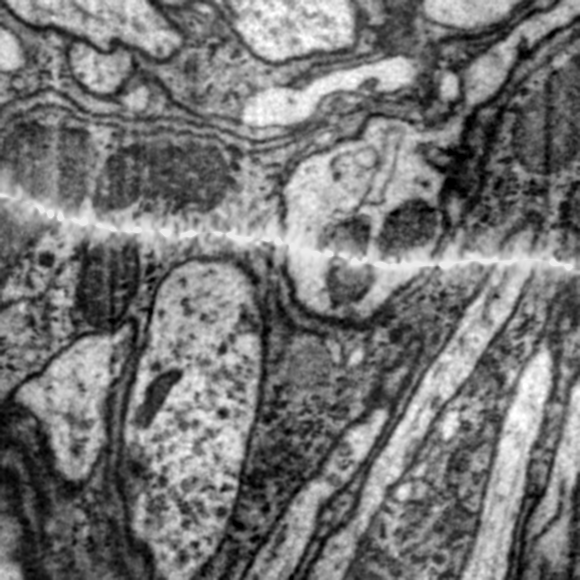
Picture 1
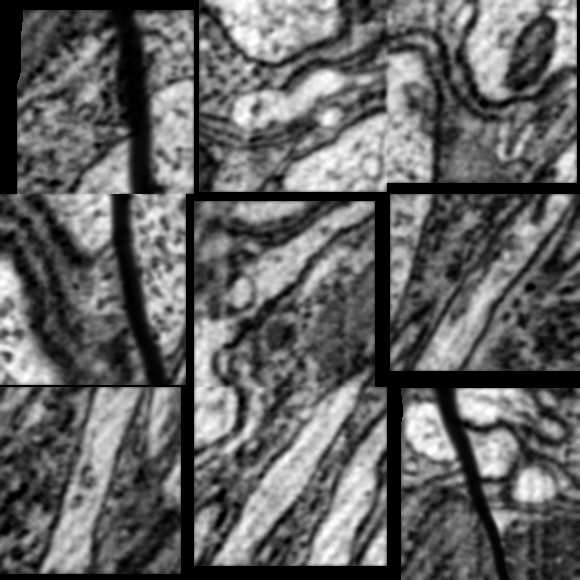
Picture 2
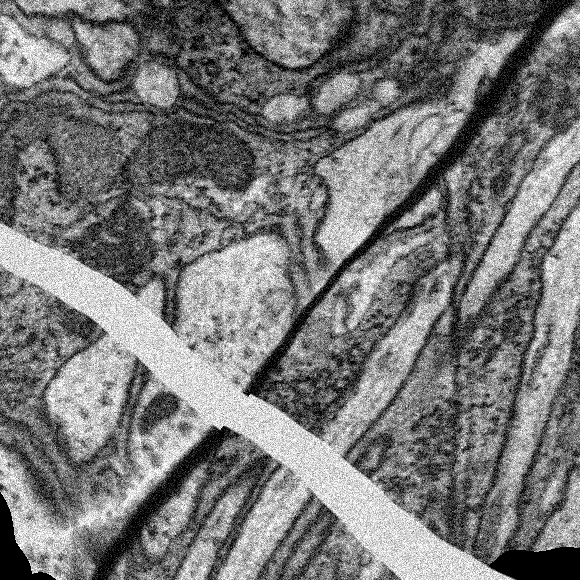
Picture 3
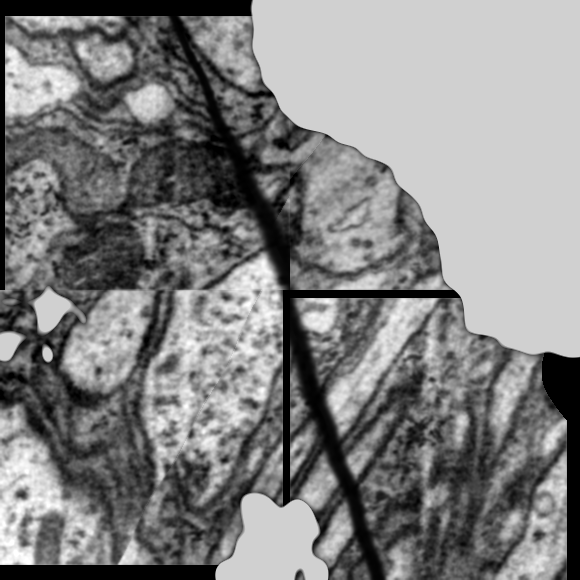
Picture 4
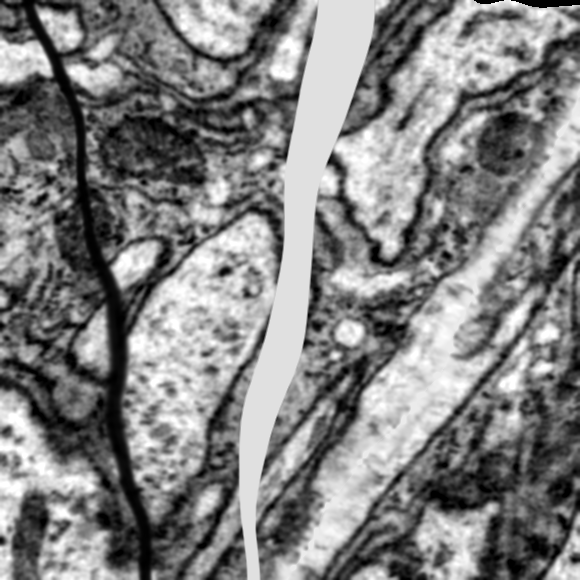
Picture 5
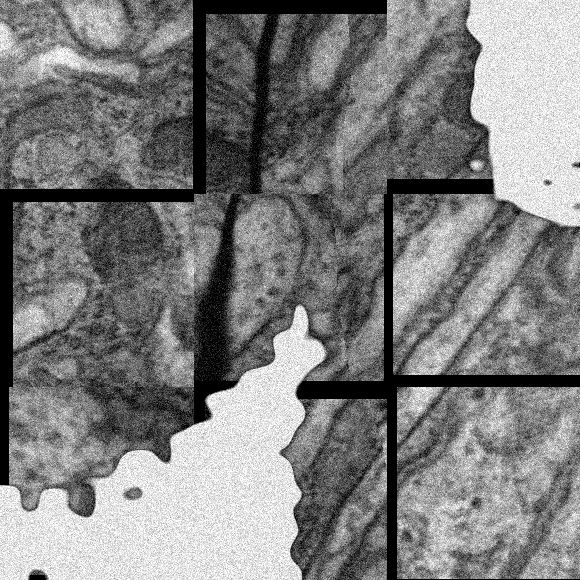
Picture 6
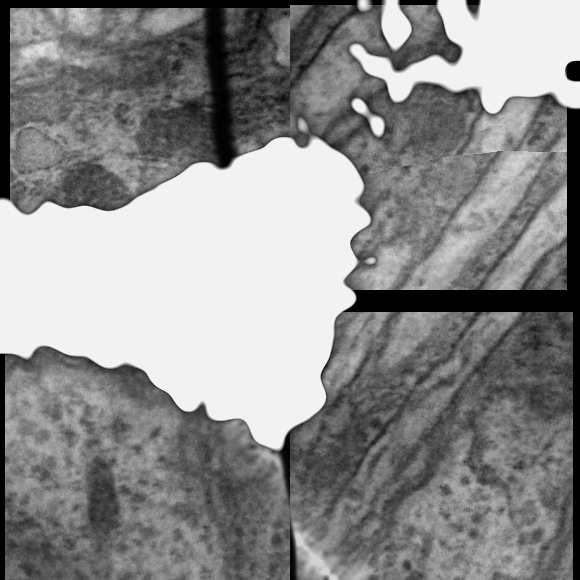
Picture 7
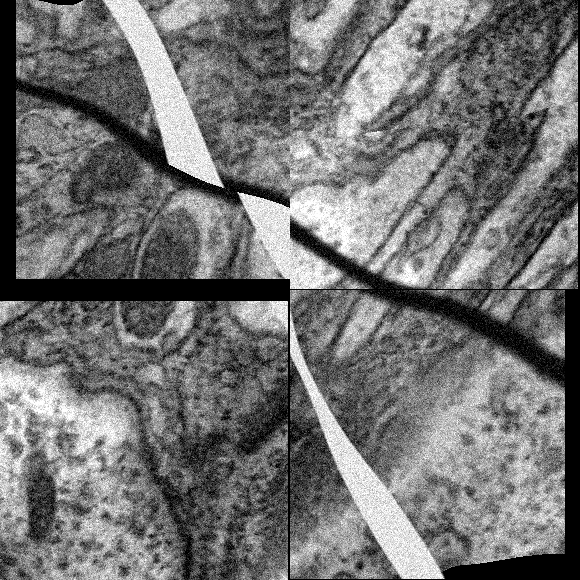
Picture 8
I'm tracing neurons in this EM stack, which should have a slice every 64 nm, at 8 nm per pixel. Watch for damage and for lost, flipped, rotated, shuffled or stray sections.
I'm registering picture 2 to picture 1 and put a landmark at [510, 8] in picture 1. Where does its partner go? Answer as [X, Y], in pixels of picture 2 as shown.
[307, 211]

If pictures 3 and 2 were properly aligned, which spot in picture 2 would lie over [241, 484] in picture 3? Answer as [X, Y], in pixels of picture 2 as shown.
[443, 280]

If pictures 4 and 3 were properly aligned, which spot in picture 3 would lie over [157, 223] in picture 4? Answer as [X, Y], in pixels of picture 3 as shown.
[162, 194]

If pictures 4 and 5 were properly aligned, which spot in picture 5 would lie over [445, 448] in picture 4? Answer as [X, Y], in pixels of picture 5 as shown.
[491, 447]

